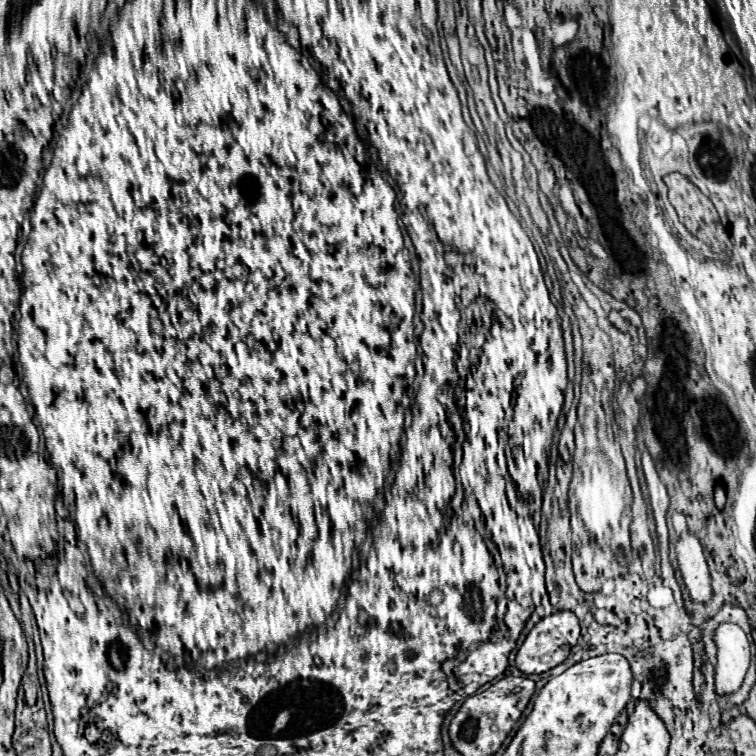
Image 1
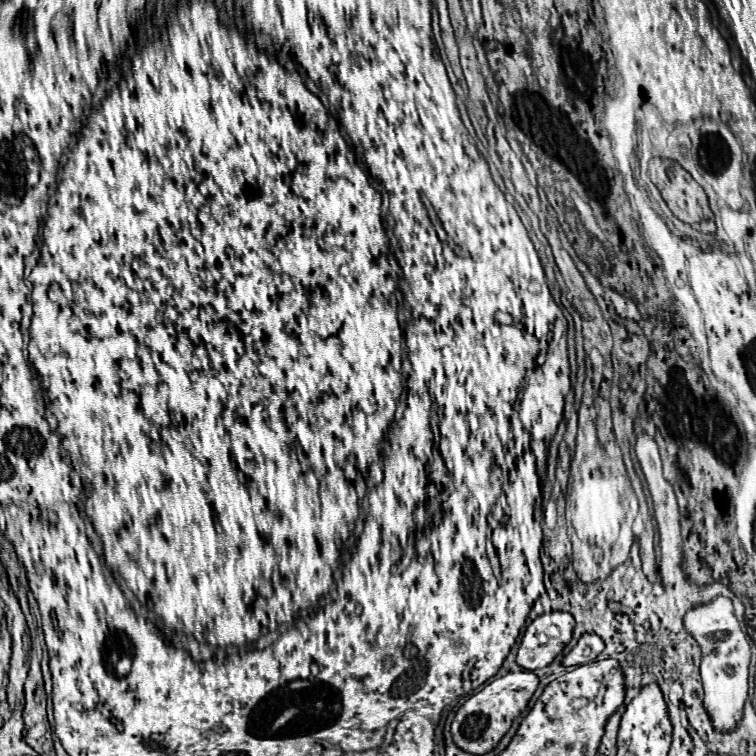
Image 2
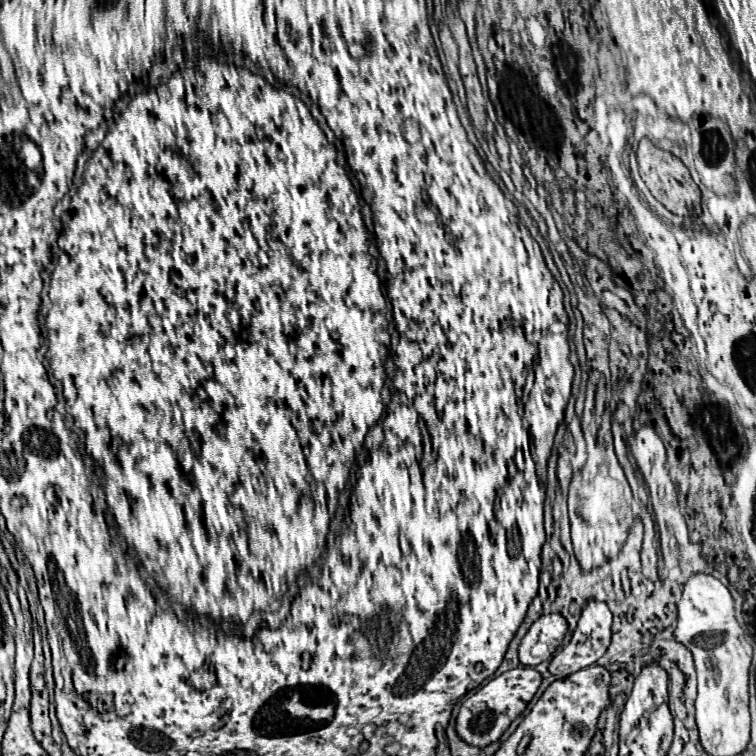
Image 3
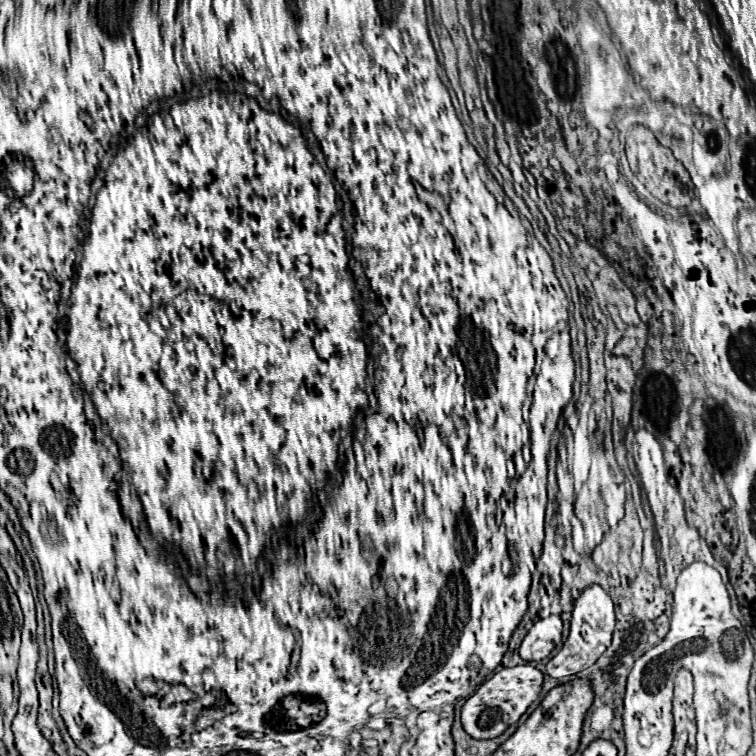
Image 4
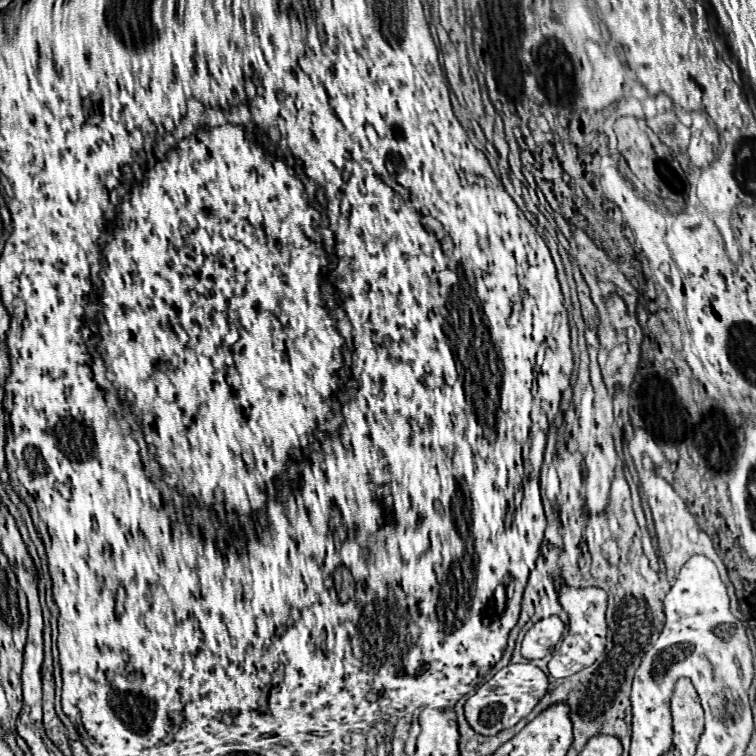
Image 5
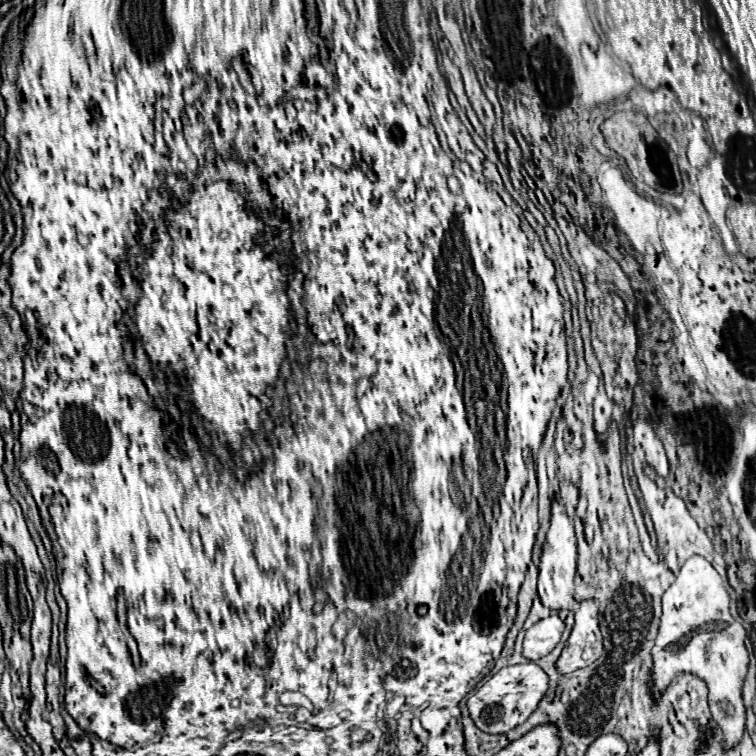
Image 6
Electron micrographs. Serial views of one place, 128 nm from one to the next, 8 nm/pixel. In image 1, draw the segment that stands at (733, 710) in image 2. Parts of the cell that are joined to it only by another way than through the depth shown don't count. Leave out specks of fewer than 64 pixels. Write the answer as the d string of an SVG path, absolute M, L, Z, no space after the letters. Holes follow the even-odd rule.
M722 624L716 630L714 640L718 644L716 692L736 692L751 663L750 642L736 624Z

